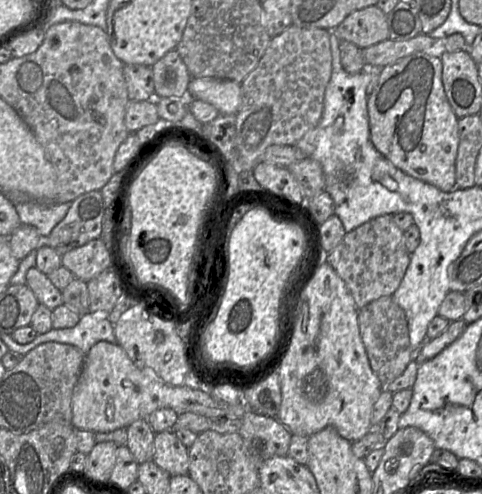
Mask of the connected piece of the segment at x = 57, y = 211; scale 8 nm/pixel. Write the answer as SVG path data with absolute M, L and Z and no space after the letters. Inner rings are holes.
M24 202L15 205L22 224L36 227L42 237L47 237L53 228L66 216L72 202L38 203Z

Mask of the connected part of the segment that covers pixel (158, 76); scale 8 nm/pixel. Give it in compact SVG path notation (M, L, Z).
M176 49L170 50L153 66L155 98L183 97L192 79Z

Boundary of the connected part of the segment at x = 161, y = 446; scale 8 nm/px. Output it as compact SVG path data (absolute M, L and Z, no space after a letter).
M172 430L156 433L154 438L154 463L170 476L188 475L188 449Z

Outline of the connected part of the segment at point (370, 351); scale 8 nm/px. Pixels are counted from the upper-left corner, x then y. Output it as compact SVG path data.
M382 296L358 309L358 325L369 363L383 386L400 376L407 365L414 359L414 354L409 341L408 324L404 310L396 304L392 296Z

